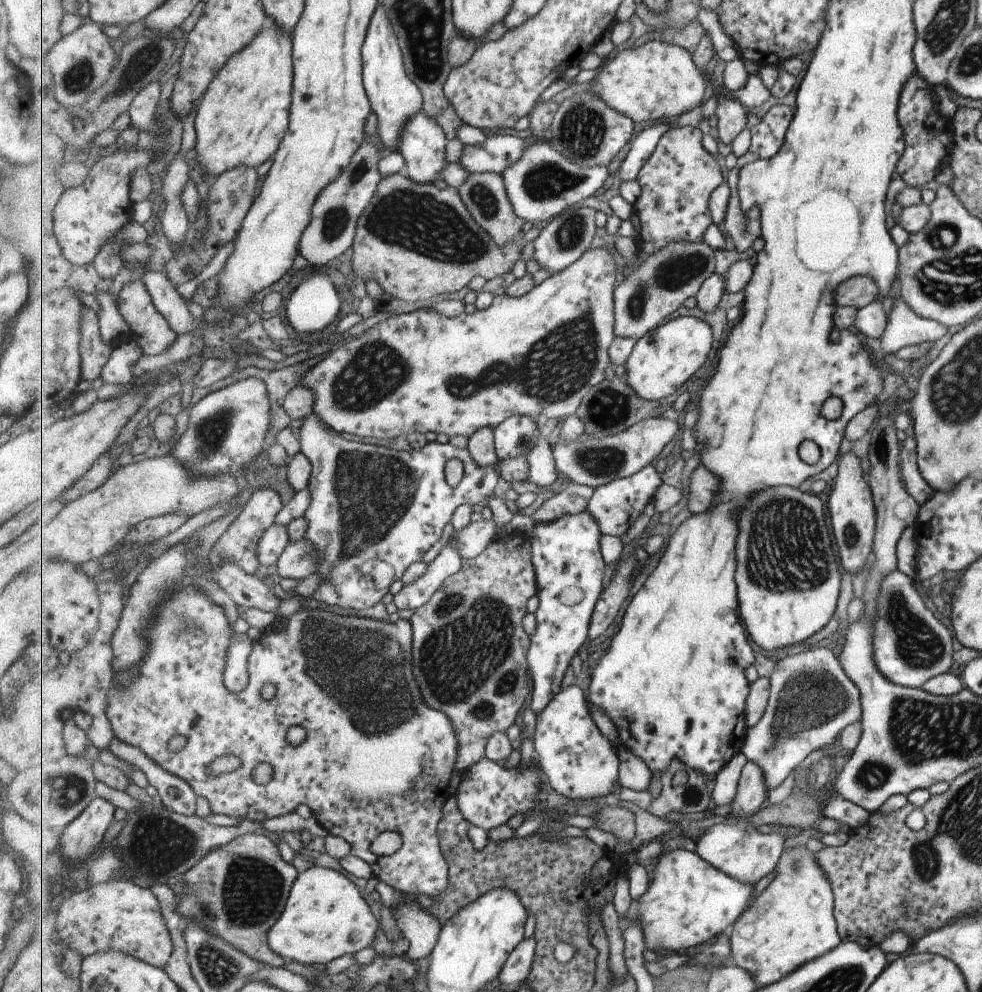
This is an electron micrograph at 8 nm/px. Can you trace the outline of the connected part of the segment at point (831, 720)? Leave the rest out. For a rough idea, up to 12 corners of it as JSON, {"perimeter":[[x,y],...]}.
{"perimeter":[[829,649],[777,662],[742,746],[769,789],[861,722]]}

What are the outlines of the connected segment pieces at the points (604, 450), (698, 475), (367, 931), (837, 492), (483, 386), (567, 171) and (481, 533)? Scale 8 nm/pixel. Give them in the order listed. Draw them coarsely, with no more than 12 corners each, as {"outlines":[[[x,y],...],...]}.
{"outlines":[[[643,419],[553,446],[565,480],[596,489],[654,464],[679,432]],[[697,466],[689,477],[691,514],[714,505],[718,475]],[[313,865],[268,942],[320,965],[371,946],[377,918],[347,874]],[[859,458],[836,463],[827,496],[841,566],[856,575],[872,550],[875,509]],[[617,264],[417,309],[302,376],[339,434],[470,439],[605,381]],[[537,139],[503,177],[517,216],[550,222],[605,186]],[[492,519],[453,531],[449,544],[464,559],[479,556],[497,537]]]}

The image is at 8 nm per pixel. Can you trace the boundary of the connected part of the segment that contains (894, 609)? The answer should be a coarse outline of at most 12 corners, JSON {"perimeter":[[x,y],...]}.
{"perimeter":[[908,576],[878,584],[875,668],[921,689],[947,673],[951,636]]}

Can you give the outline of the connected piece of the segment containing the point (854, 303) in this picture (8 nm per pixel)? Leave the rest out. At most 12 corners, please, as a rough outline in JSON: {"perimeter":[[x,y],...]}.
{"perimeter":[[867,275],[839,286],[835,306],[858,309],[878,298],[878,286]]}

